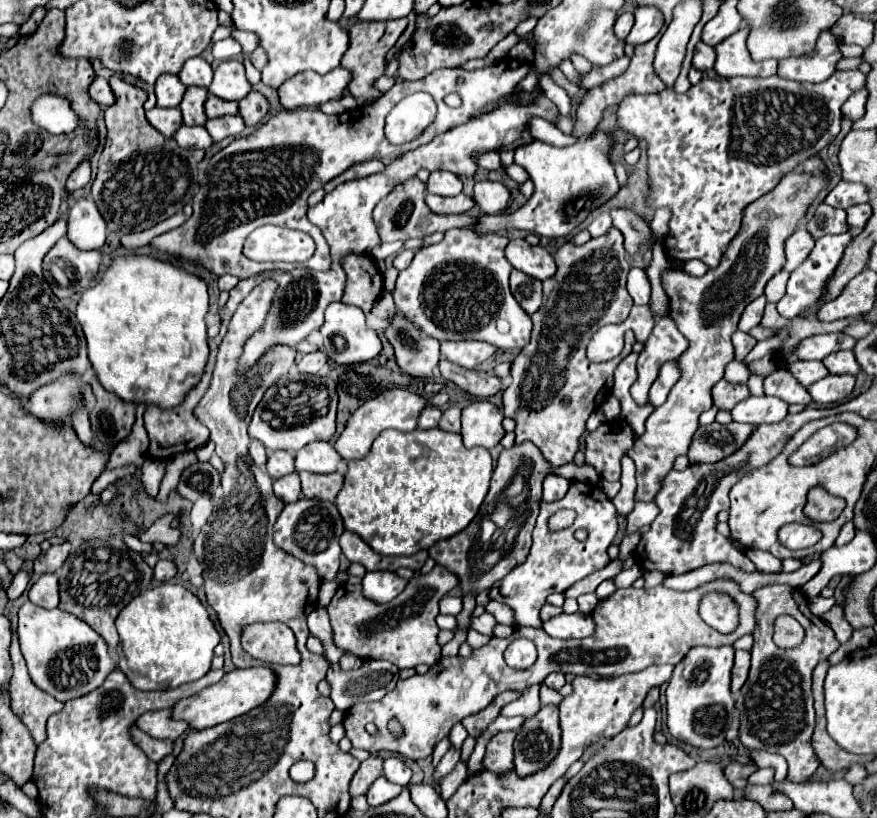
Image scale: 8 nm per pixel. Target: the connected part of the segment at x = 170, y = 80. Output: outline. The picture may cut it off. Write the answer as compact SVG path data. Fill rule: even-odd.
M164 74L156 80L156 104L162 108L178 106L184 94L184 84L180 84L180 78L174 74Z

